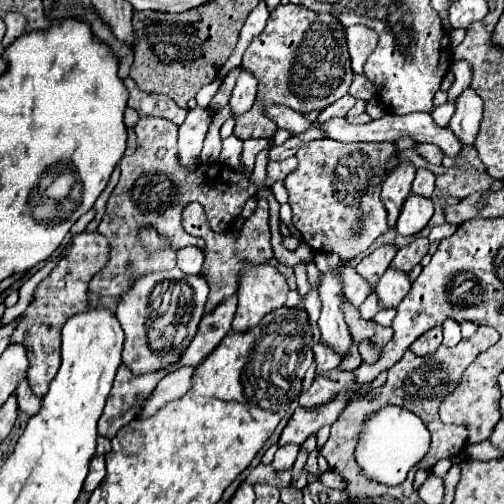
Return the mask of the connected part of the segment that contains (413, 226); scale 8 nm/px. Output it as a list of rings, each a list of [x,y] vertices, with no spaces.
[[[410,195],[406,199],[406,205],[402,207],[400,217],[398,217],[396,231],[400,235],[404,235],[404,237],[416,235],[416,233],[420,233],[428,225],[432,213],[434,213],[434,203],[432,201],[426,201],[424,197]]]

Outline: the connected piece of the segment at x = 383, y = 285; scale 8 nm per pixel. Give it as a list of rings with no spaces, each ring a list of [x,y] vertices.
[[[388,269],[382,275],[382,281],[378,283],[376,295],[382,309],[394,309],[400,305],[400,301],[410,291],[410,281],[406,273],[394,273],[394,269]]]

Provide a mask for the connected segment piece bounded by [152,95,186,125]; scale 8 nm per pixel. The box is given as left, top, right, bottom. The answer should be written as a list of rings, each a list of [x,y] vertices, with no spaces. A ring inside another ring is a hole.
[[[156,95],[156,109],[154,109],[152,117],[162,117],[162,119],[172,121],[174,125],[182,125],[186,111],[180,109],[172,99],[166,99],[164,95]]]

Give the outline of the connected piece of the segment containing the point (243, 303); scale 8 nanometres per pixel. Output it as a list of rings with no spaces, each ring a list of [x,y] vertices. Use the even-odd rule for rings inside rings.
[[[250,265],[240,277],[238,313],[232,329],[246,333],[256,327],[266,313],[284,307],[288,295],[286,279],[272,265]]]

